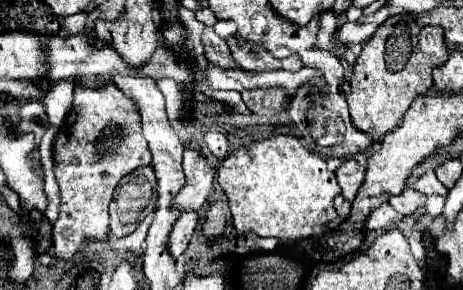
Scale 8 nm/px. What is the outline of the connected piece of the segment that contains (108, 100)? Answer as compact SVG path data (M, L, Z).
M108 83L100 89L76 87L74 107L70 115L60 125L54 143L54 173L60 185L60 217L54 225L54 253L58 259L72 259L82 251L82 243L88 239L108 241L108 205L112 201L114 189L124 175L130 175L134 169L142 165L150 165L152 153L142 135L142 123L138 117L138 109L132 99L128 99L114 83Z

